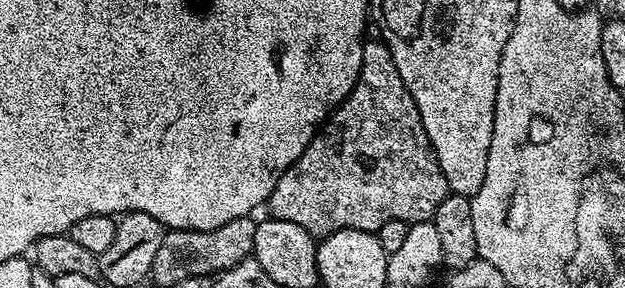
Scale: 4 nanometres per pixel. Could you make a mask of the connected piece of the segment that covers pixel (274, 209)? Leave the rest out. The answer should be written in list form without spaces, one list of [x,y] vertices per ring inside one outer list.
[[[367,38],[362,44],[362,68],[358,74],[356,85],[346,94],[346,99],[343,103],[338,104],[330,112],[326,122],[322,124],[318,134],[308,145],[308,149],[304,149],[304,153],[300,153],[298,160],[282,174],[280,181],[276,181],[276,189],[272,189],[268,200],[269,214],[273,218],[280,221],[292,221],[315,237],[325,237],[336,233],[340,229],[360,229],[361,231],[373,231],[376,233],[380,229],[380,225],[384,225],[388,221],[404,221],[411,225],[425,223],[433,220],[440,201],[444,201],[444,197],[451,194],[448,181],[440,169],[440,161],[436,157],[434,146],[428,141],[428,133],[424,129],[420,109],[416,109],[416,101],[412,97],[412,93],[408,93],[408,89],[400,77],[400,69],[396,69],[396,61],[392,61],[392,53],[388,49],[388,45],[383,43],[381,38],[373,38]]]

